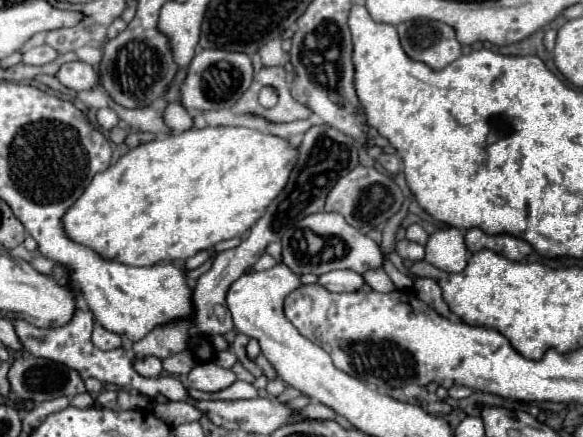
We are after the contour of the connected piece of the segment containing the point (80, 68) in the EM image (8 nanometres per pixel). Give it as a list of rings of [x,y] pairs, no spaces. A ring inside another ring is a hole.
[[[75,61],[75,63],[65,63],[59,73],[57,73],[59,81],[73,89],[73,91],[89,91],[97,85],[99,77],[97,77],[97,71],[87,65],[87,63],[81,63],[81,61]]]

